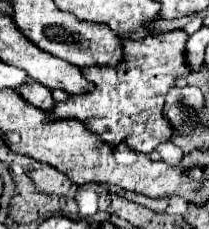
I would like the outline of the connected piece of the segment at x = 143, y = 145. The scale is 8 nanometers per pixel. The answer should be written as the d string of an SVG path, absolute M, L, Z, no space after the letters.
M168 31L150 35L142 41L124 41L124 61L116 67L100 65L100 67L84 67L84 79L94 85L92 93L70 95L66 101L56 101L56 109L46 111L50 121L58 119L78 119L88 131L98 135L100 141L108 145L120 145L122 141L140 151L152 153L160 143L168 141L172 129L168 121L164 121L164 95L174 85L176 79L186 77L190 73L184 61L184 45L188 35L184 31Z

